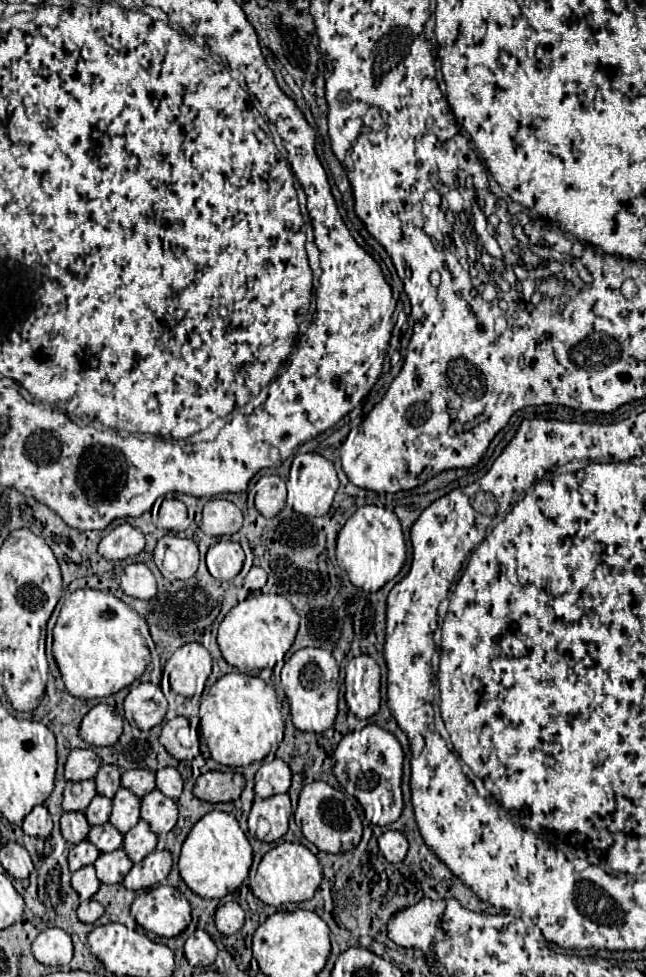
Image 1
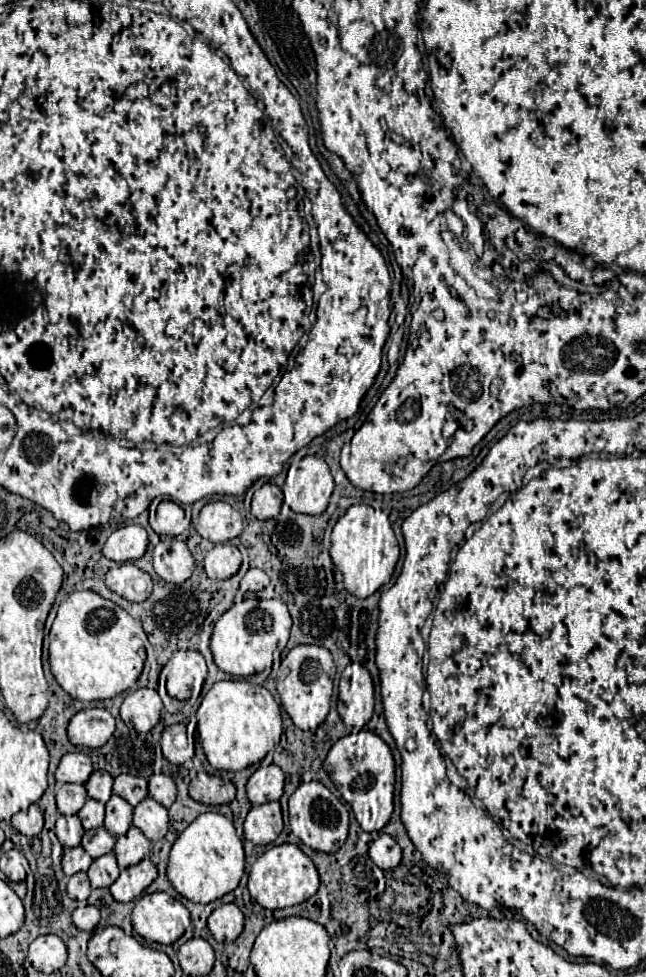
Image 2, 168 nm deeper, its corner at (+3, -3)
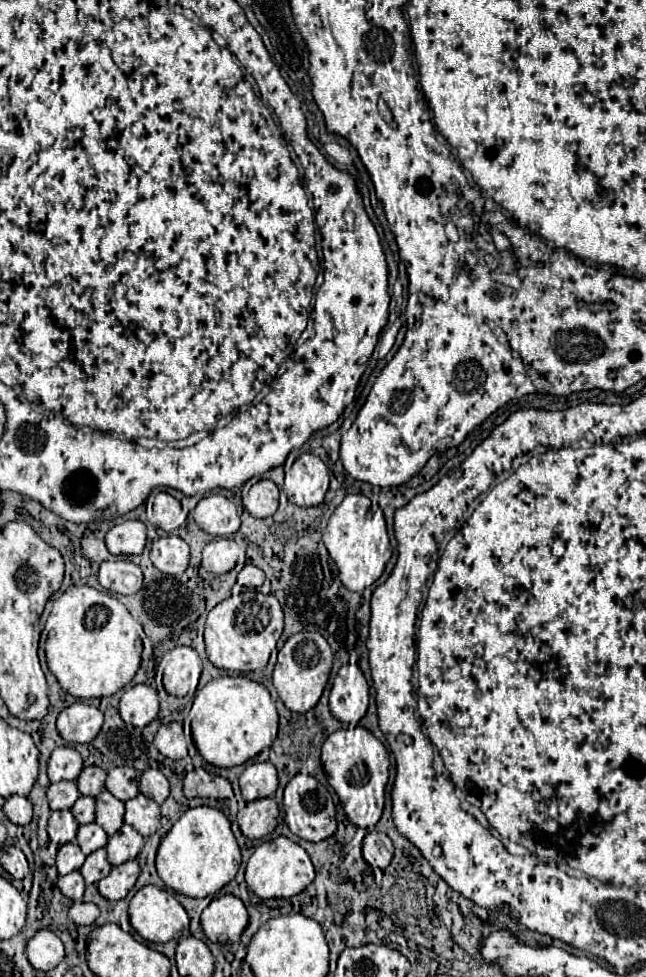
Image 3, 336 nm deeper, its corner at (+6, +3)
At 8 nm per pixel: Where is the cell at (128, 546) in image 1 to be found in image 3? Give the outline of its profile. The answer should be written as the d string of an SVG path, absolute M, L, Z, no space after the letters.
M137 519L123 521L113 529L109 529L105 541L107 541L107 549L113 555L141 555L147 541L145 523Z

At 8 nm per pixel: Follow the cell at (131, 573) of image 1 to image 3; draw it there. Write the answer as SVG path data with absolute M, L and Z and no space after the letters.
M115 559L115 561L103 561L99 567L99 583L107 591L115 591L121 595L133 595L143 585L143 573L139 565L127 561L127 559Z

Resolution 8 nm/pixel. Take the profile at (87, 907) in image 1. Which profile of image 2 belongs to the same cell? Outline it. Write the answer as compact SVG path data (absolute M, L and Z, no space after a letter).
M78 905L78 909L72 913L72 921L80 931L92 931L96 929L100 921L100 911L94 905Z

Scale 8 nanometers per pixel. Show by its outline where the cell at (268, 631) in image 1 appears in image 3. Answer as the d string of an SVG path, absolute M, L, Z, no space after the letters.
M241 591L215 605L205 621L205 647L209 661L227 671L261 671L283 633L283 613L277 597Z

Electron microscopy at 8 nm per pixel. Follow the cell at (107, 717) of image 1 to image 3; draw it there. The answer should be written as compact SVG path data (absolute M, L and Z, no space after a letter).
M85 703L65 707L57 717L57 731L67 743L89 743L101 731L103 713Z

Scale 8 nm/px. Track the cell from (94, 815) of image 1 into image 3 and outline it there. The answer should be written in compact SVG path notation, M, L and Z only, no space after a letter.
M81 795L81 797L75 801L71 813L73 813L73 817L75 817L75 821L77 821L79 825L93 823L93 821L95 821L95 799Z

